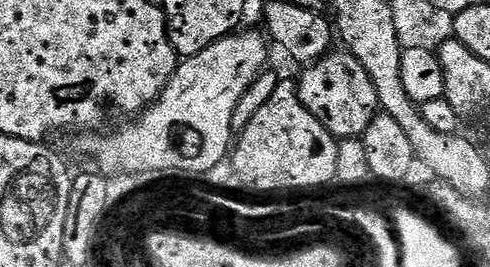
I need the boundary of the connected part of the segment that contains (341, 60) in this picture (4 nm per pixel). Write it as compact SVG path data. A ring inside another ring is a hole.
M335 49L317 62L304 66L302 71L303 76L297 79L297 86L305 109L309 109L309 113L313 113L313 117L317 117L317 121L321 121L336 140L360 138L380 110L377 89L373 89L373 81L369 81L365 65L361 65L350 51Z

